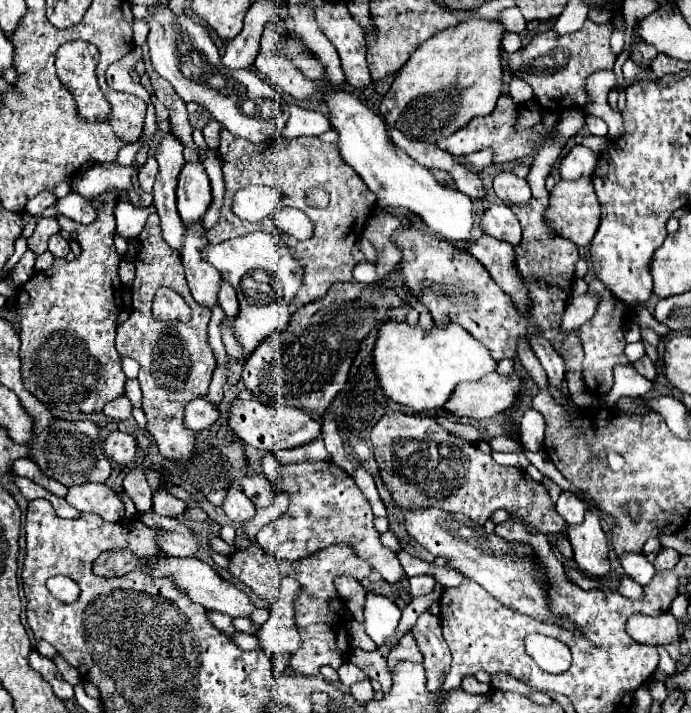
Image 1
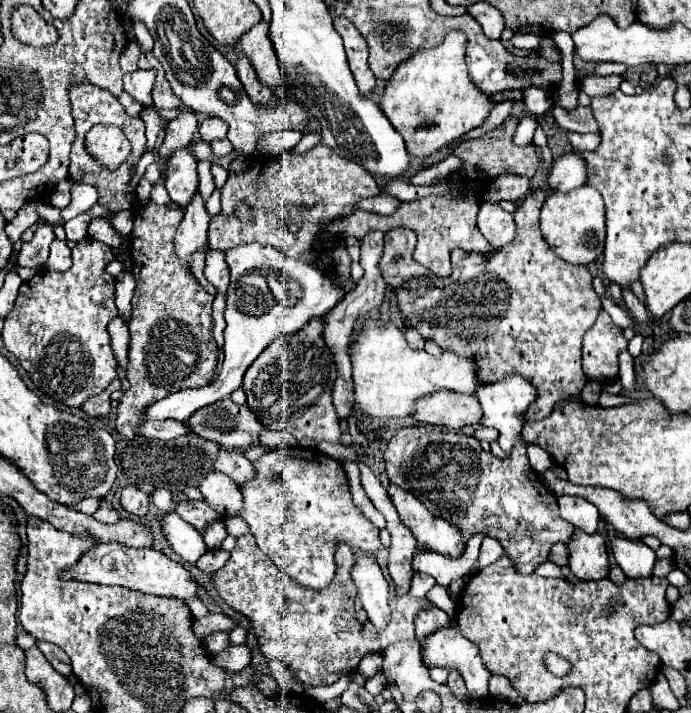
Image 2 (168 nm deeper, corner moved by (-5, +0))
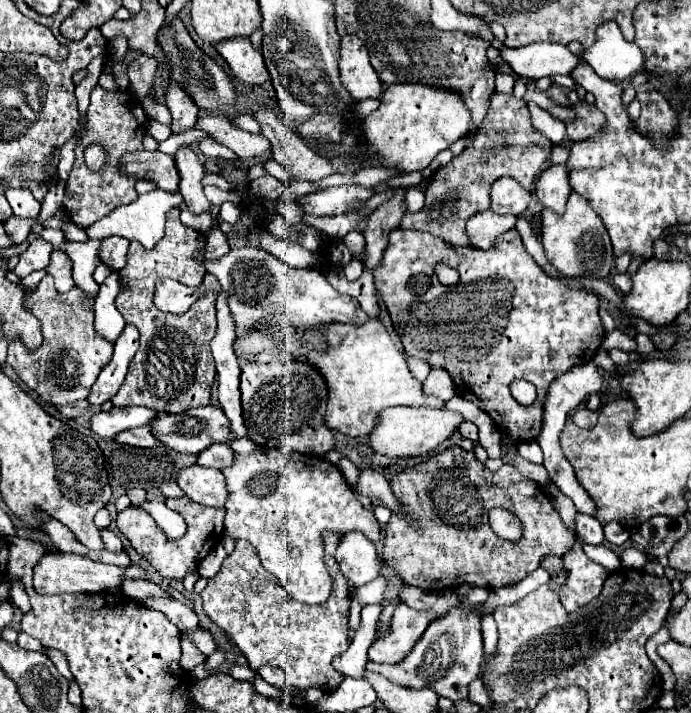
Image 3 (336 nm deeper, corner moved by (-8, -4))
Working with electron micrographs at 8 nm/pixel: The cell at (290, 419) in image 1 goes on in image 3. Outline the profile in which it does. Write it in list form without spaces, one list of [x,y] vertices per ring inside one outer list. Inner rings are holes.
[[[212,405],[192,407],[178,415],[160,415],[150,423],[150,429],[158,437],[160,445],[164,445],[172,451],[178,451],[178,453],[188,453],[188,455],[198,455],[210,443],[228,443],[232,439],[230,425],[228,425],[224,411],[220,411],[220,407],[212,407]],[[156,423],[158,423],[158,431],[156,431]]]

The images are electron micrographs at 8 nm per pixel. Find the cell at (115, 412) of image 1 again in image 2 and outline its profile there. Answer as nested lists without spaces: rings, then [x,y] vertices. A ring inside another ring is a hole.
[[[115,379],[113,385],[111,385],[107,391],[103,391],[101,395],[91,397],[91,399],[83,405],[83,411],[85,411],[87,415],[91,415],[91,417],[107,417],[109,411],[111,411],[111,393],[117,391],[117,389],[121,389],[121,379]]]

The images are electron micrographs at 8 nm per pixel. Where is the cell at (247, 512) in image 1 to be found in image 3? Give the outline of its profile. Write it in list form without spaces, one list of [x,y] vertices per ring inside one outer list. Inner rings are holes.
[[[198,463],[192,467],[184,467],[176,477],[178,487],[196,503],[210,507],[224,507],[228,491],[224,483],[224,475],[216,469],[200,467]]]

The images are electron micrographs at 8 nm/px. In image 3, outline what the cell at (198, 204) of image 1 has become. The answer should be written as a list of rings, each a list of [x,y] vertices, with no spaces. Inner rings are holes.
[[[138,151],[132,155],[122,155],[118,167],[124,171],[124,175],[154,181],[164,191],[178,191],[180,177],[170,155],[160,151]]]

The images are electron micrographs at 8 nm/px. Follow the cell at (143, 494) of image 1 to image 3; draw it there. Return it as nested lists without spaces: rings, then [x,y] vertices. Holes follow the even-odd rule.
[[[187,496],[168,498],[166,504],[170,509],[179,513],[186,522],[186,533],[176,541],[162,535],[162,529],[156,525],[156,521],[142,509],[126,509],[118,513],[116,525],[120,533],[130,541],[130,545],[160,573],[160,577],[184,579],[186,573],[196,573],[198,563],[222,541],[226,511],[222,507],[204,507],[200,503],[194,503]]]

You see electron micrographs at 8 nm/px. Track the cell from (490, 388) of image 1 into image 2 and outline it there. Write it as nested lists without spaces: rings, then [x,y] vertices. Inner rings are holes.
[[[435,391],[433,395],[421,397],[417,401],[417,411],[413,415],[419,423],[443,425],[447,429],[461,429],[467,425],[481,425],[483,409],[479,399],[471,395],[461,395],[457,391]]]

